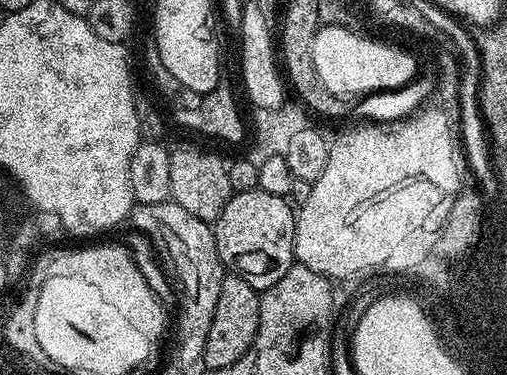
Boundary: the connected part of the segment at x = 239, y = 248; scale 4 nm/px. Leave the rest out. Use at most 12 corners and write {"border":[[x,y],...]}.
{"border":[[233,193],[214,223],[225,271],[257,292],[296,257],[293,203]]}

